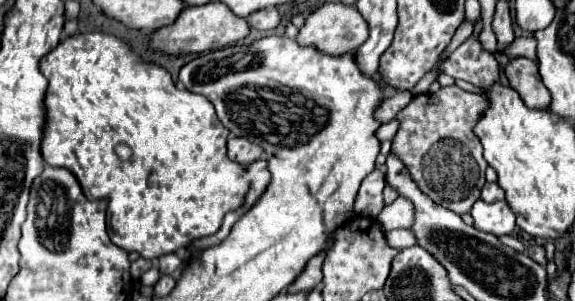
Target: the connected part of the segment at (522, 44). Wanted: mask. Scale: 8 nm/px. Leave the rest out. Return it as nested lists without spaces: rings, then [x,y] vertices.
[[[531,36],[527,38],[515,38],[503,52],[505,56],[509,58],[515,58],[515,56],[525,56],[525,58],[531,58],[531,60],[537,60],[535,58],[535,40]]]

